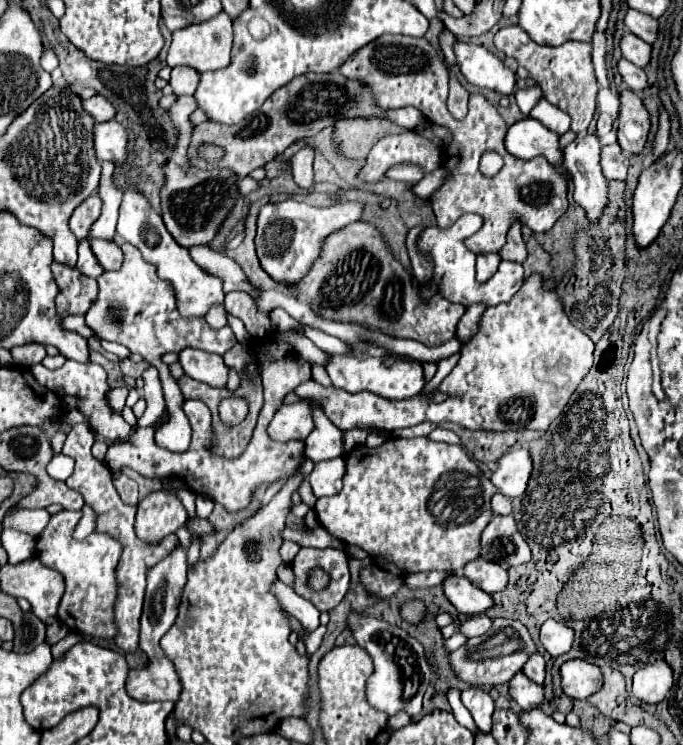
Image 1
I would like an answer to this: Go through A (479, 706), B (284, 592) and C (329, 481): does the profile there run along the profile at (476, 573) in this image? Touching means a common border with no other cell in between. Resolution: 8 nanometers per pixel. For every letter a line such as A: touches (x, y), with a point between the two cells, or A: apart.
A: apart
B: apart
C: apart

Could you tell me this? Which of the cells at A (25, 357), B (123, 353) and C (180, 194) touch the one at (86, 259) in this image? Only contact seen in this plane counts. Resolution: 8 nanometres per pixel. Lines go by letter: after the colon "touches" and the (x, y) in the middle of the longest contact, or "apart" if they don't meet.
A: apart
B: apart
C: apart

